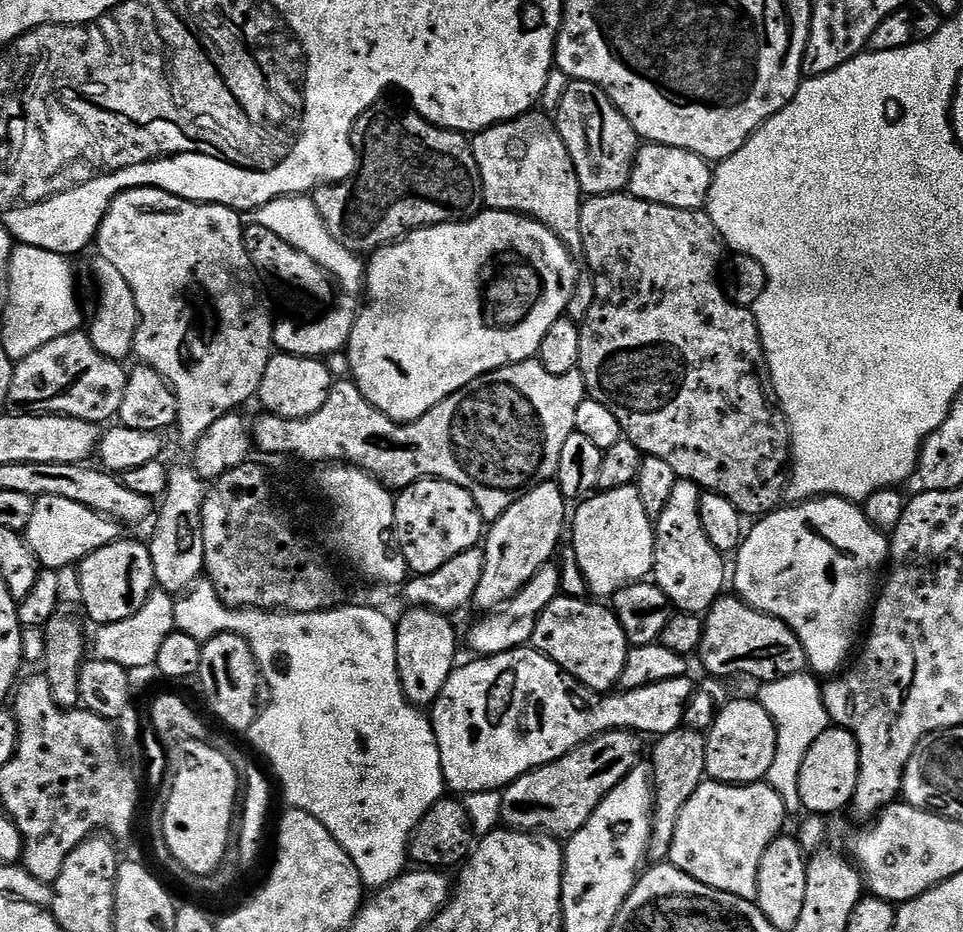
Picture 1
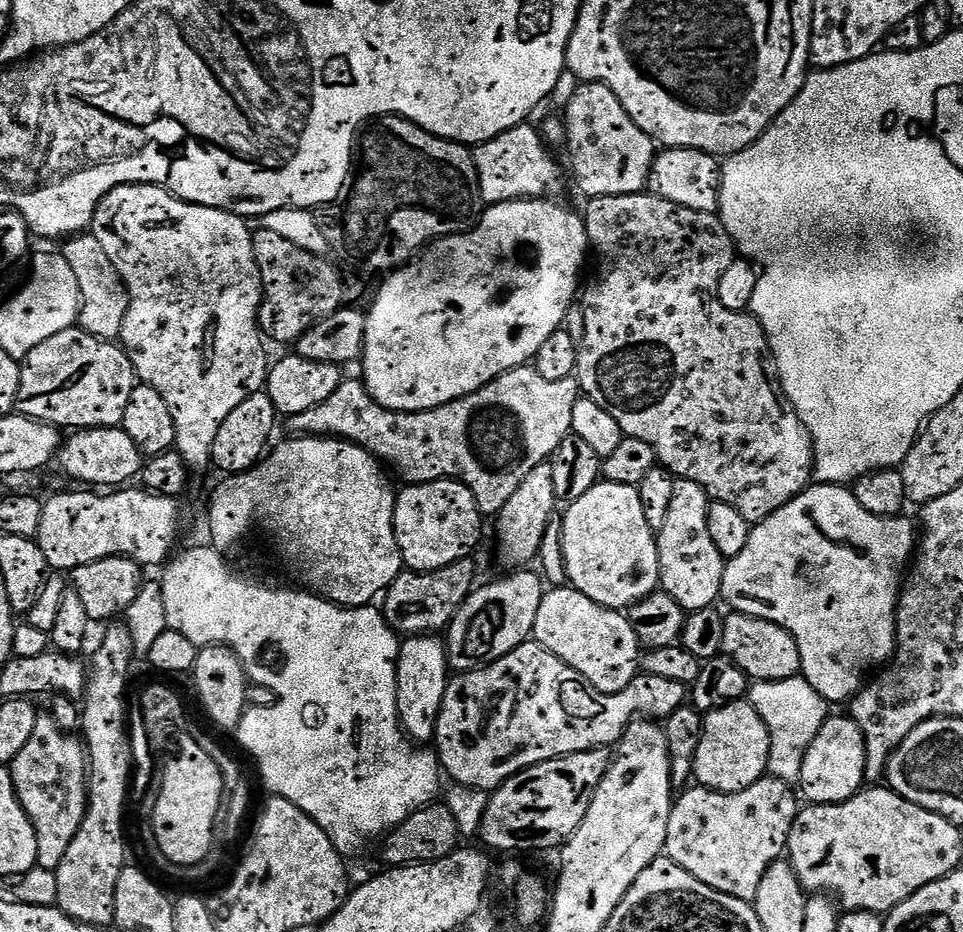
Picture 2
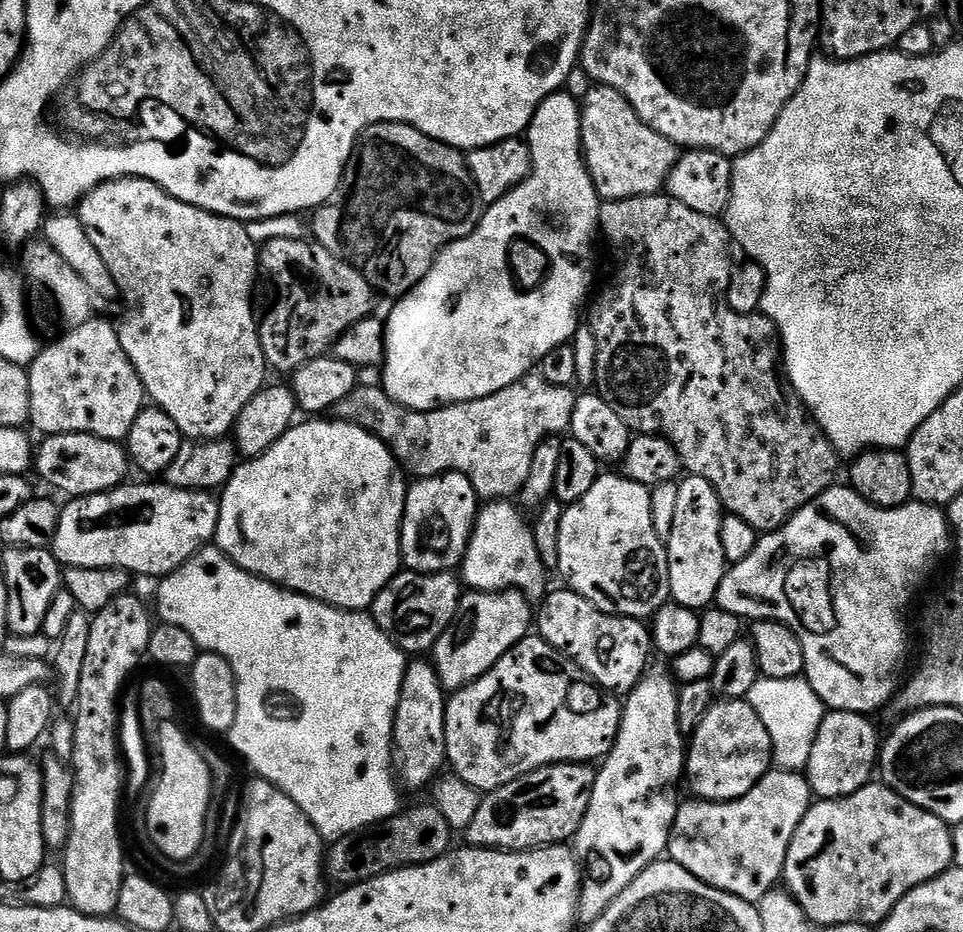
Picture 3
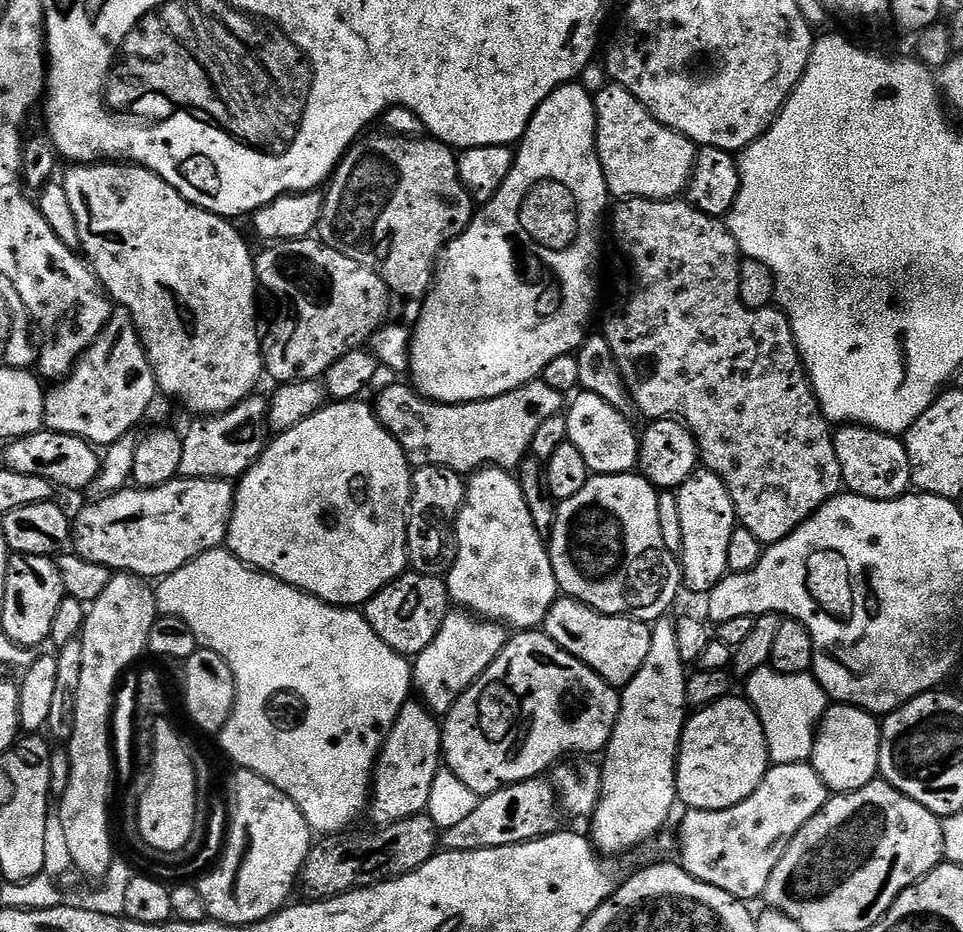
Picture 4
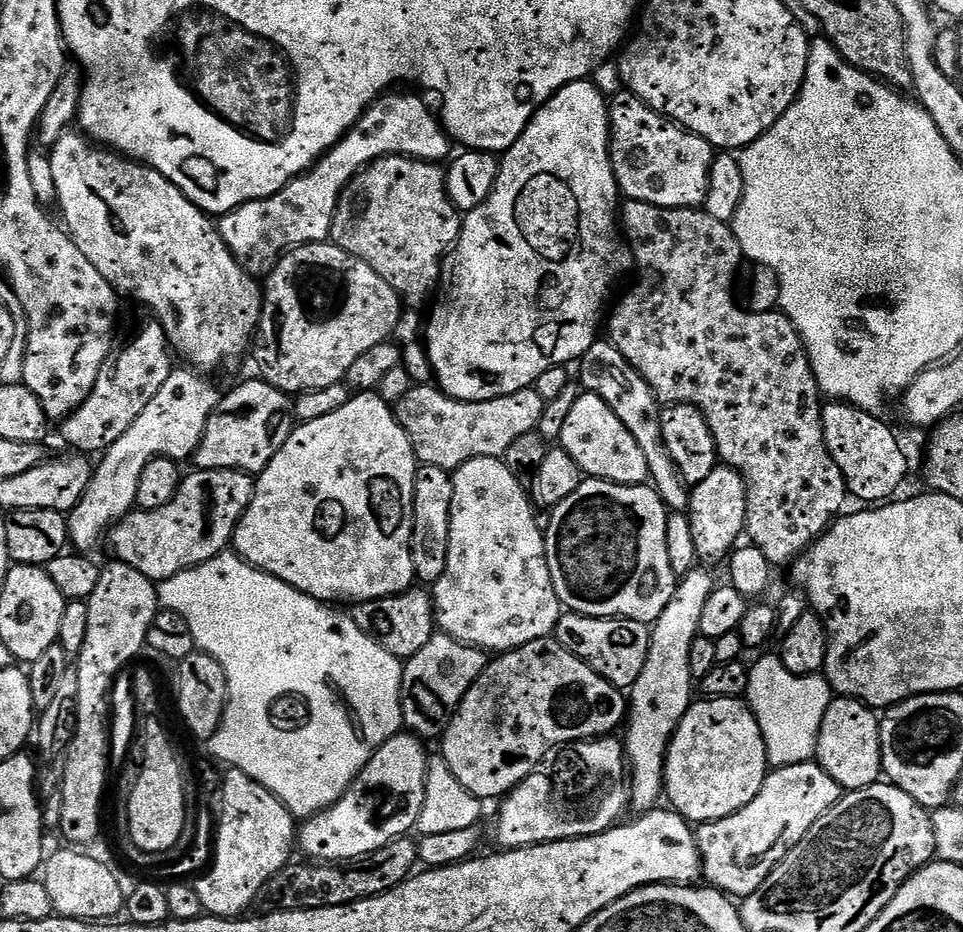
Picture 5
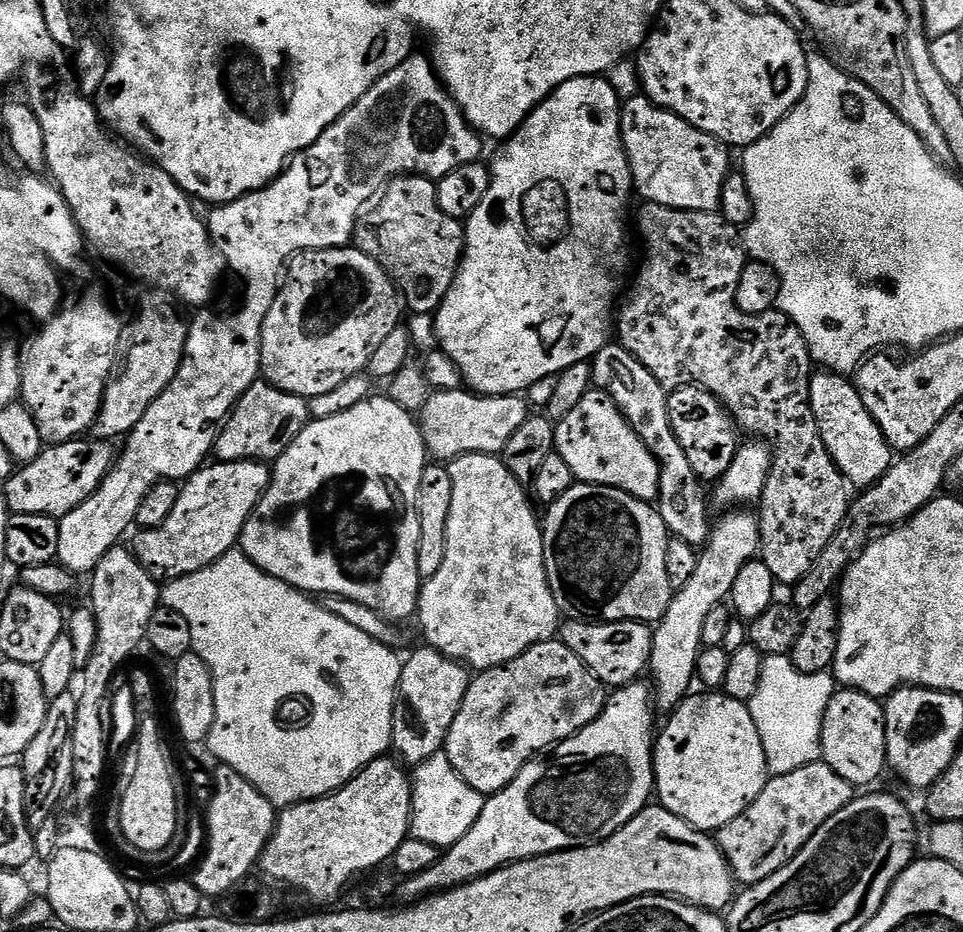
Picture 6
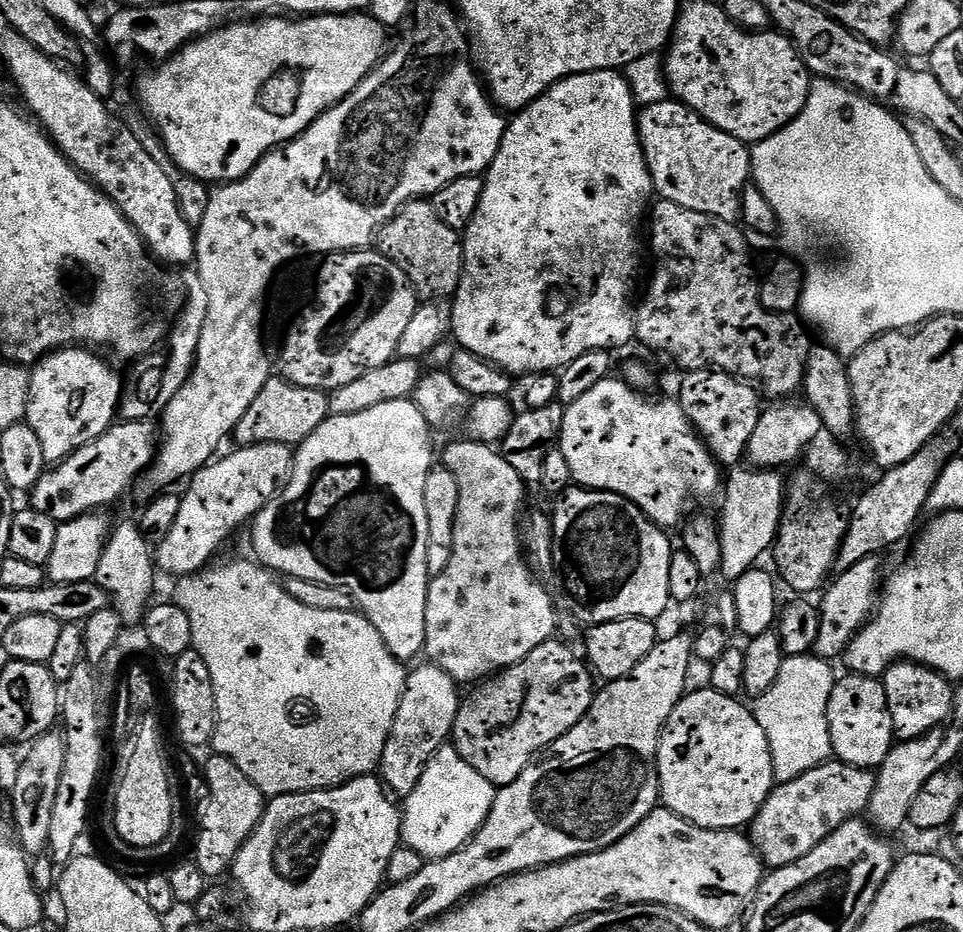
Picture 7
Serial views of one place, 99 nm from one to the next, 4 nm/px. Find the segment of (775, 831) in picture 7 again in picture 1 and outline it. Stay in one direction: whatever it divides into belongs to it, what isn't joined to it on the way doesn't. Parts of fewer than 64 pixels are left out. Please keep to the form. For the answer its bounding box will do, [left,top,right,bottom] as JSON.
[667,779,788,902]

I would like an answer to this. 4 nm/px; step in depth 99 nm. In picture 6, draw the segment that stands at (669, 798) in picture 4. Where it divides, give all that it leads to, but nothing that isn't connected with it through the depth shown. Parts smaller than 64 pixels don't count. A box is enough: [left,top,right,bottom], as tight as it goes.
[650,510,760,714]

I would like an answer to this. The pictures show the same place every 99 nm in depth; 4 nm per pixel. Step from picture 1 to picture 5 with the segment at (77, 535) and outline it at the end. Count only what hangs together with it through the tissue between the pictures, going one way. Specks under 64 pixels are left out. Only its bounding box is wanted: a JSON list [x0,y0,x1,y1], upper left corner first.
[110,470,254,582]

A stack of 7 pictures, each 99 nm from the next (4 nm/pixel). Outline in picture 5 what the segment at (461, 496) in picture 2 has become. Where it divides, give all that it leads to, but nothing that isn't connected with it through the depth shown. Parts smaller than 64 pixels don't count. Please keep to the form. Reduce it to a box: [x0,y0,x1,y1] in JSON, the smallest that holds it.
[412,464,453,585]

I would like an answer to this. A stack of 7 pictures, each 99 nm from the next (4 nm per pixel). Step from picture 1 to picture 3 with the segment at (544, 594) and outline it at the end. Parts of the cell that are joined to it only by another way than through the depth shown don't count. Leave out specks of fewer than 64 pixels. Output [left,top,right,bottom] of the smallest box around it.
[430,591,533,693]

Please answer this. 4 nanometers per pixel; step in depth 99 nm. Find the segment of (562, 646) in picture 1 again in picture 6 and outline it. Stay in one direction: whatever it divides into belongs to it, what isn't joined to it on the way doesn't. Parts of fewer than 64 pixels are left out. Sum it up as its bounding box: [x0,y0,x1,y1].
[558,619,653,690]

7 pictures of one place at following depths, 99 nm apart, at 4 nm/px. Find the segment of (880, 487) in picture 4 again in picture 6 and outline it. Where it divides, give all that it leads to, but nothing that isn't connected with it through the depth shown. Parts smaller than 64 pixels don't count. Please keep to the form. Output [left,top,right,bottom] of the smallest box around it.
[810,371,894,490]

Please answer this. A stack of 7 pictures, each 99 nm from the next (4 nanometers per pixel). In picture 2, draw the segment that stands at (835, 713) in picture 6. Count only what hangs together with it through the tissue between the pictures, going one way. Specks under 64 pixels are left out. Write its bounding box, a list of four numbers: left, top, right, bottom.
[798,715,866,804]

